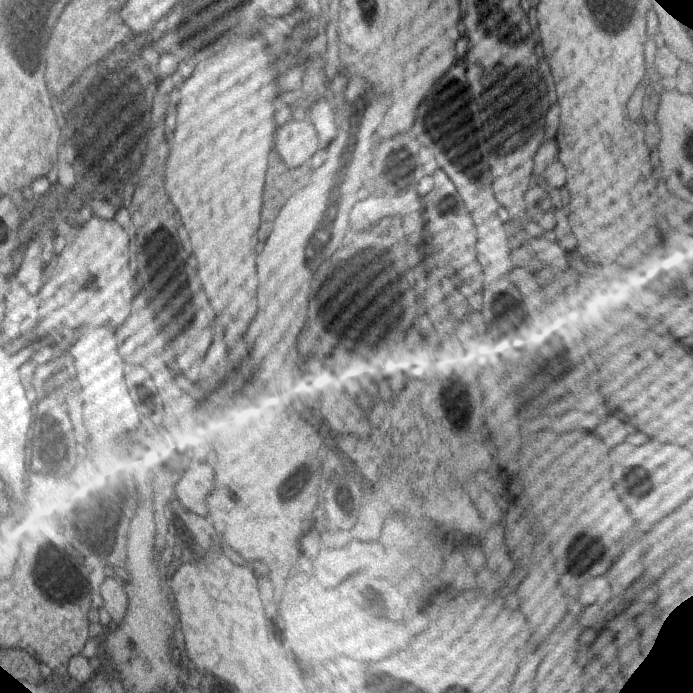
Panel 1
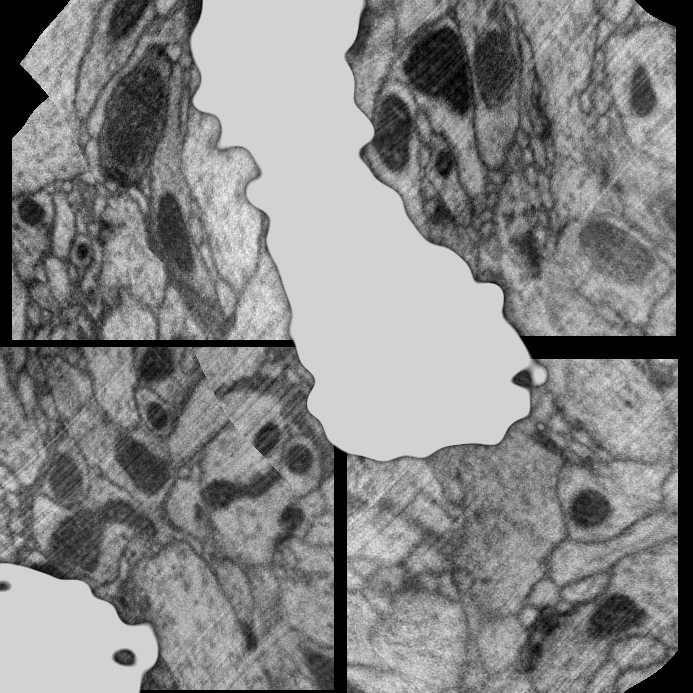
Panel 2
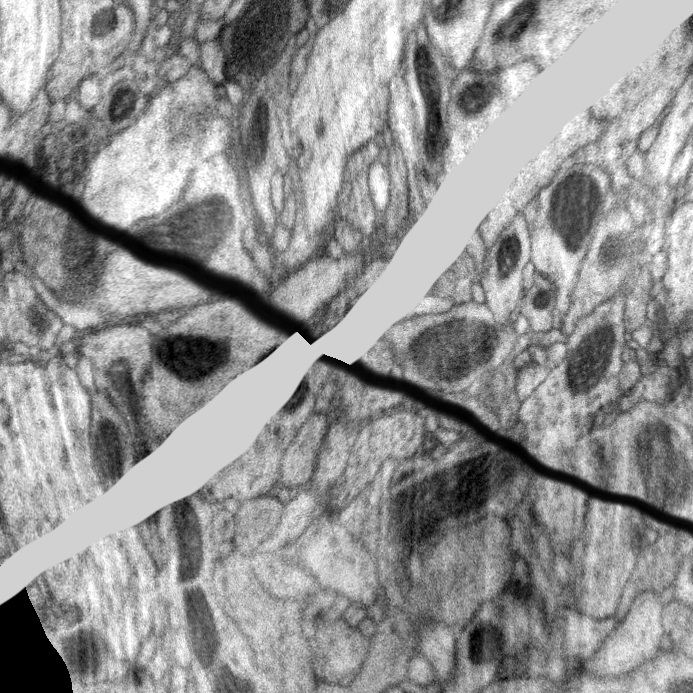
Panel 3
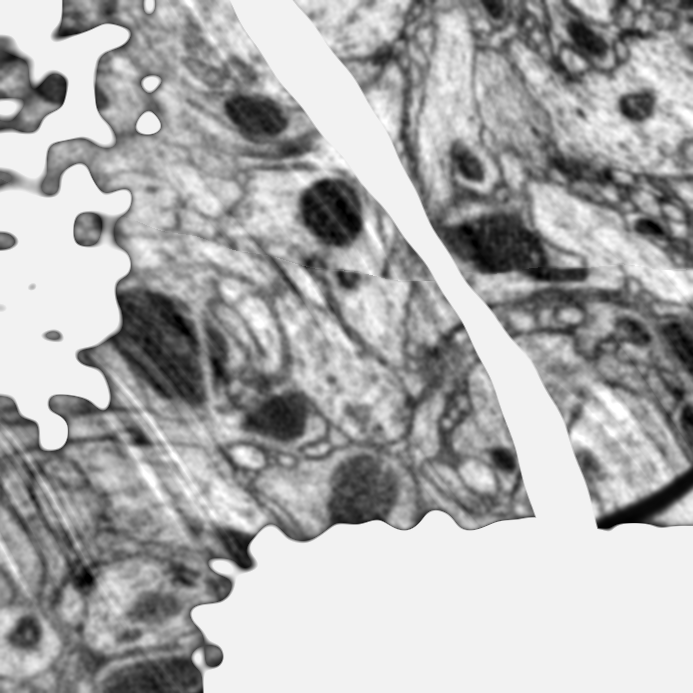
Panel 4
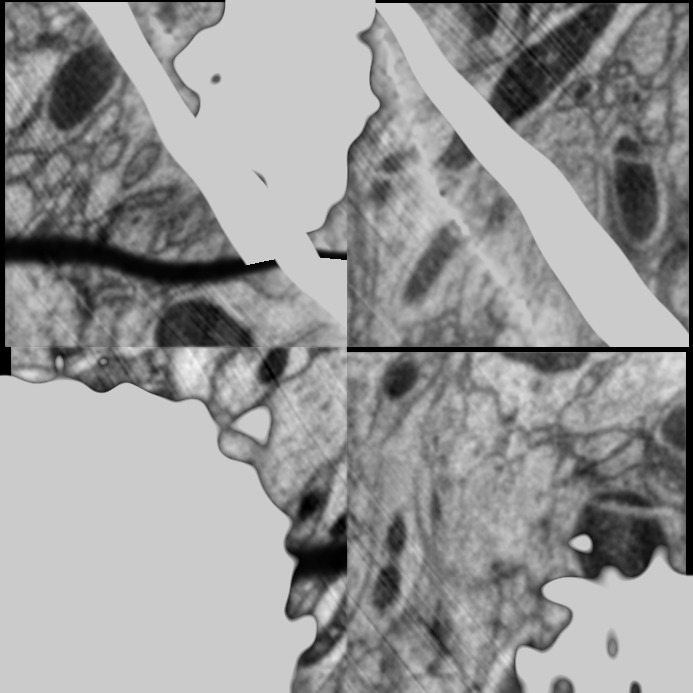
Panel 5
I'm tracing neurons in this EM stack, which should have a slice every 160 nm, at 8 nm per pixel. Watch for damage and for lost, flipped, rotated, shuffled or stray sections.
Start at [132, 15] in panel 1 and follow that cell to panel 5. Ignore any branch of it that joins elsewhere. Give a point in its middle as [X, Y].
[248, 374]

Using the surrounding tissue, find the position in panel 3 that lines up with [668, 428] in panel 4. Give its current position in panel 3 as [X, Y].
[328, 29]

